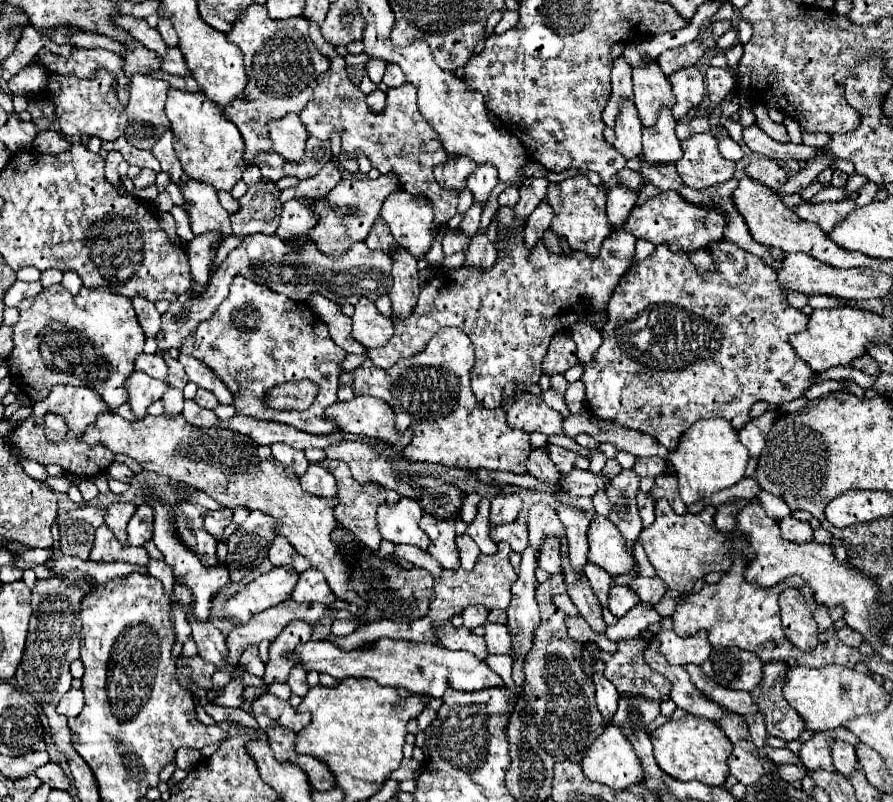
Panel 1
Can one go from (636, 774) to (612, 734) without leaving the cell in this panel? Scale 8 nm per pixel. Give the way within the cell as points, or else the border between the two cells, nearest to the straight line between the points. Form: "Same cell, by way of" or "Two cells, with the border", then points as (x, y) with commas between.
Same cell, by way of (621, 754)

